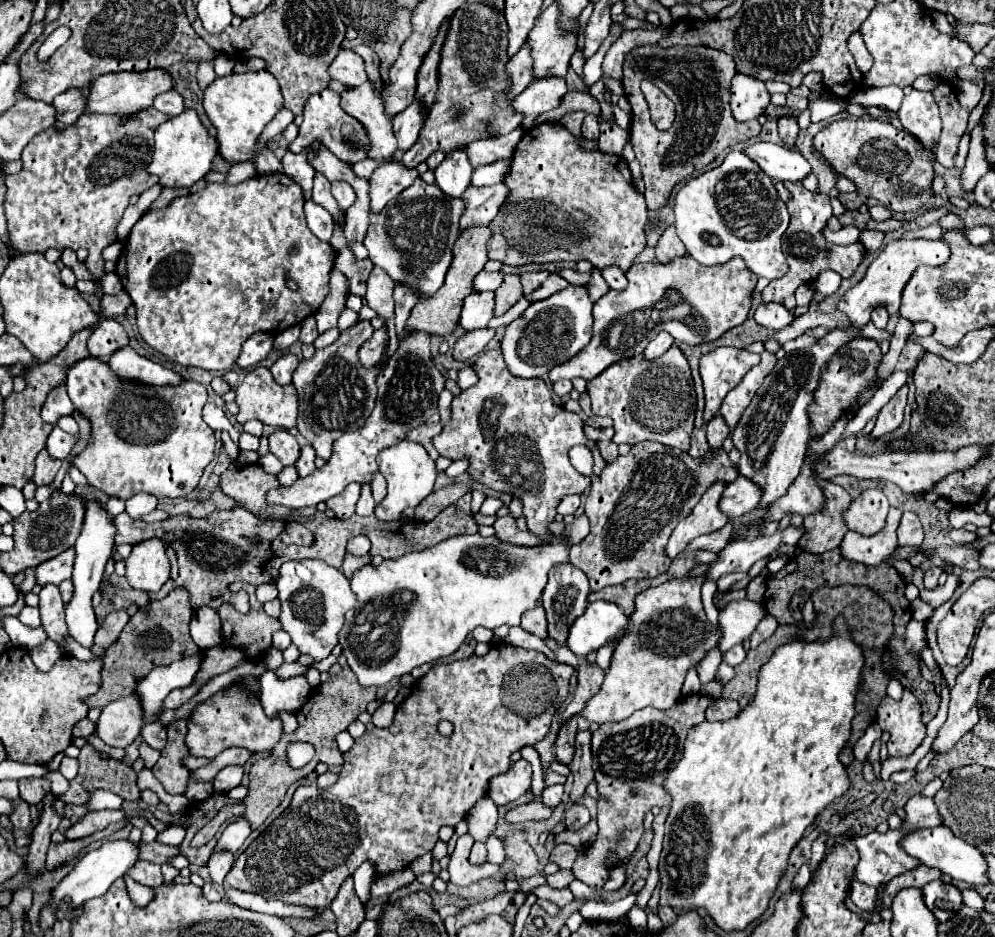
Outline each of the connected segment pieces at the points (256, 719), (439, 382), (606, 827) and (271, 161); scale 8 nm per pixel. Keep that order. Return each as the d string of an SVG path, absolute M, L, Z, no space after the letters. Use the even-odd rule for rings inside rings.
M224 687L206 701L198 703L188 719L188 733L186 733L186 747L190 755L214 759L228 747L244 747L252 753L270 751L282 735L282 721L280 717L264 715L260 699L248 699L244 691L236 691L236 687ZM216 699L224 699L218 701Z
M398 283L394 287L394 301L396 301L396 331L400 335L400 349L388 359L388 365L378 375L378 399L372 415L366 419L364 427L352 433L344 433L336 443L332 457L326 461L322 469L316 469L306 479L296 479L290 487L278 487L268 491L266 503L268 505L284 505L288 509L306 509L316 507L322 501L344 491L344 487L352 481L356 483L370 483L370 475L376 471L376 455L390 445L400 443L406 433L420 423L428 421L430 415L438 411L438 395L444 391L444 375L434 365L430 357L430 337L424 333L404 333L406 319L410 317L410 309L418 303L418 287L406 287Z
M696 693L682 697L668 711L644 707L618 723L604 723L592 733L592 757L594 779L598 785L598 835L590 849L580 851L572 873L594 889L602 889L610 869L606 865L608 851L614 851L620 859L632 855L638 845L644 827L642 819L654 805L670 807L672 797L664 789L664 779L670 769L682 759L684 739L690 727L704 721L704 711L714 703L712 697Z
M258 71L258 73L240 73L240 75L232 73L220 77L204 89L202 105L210 123L216 127L218 155L224 161L228 163L250 161L254 163L258 175L282 173L282 163L278 161L278 157L270 153L270 149L258 149L260 133L282 107L282 93L274 75L270 75L268 71Z

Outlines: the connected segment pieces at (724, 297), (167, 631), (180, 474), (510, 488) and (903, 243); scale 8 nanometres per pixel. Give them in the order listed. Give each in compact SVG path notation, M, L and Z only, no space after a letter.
M678 257L668 265L638 263L626 271L626 279L628 287L624 291L608 291L594 303L594 325L588 347L576 359L554 367L550 371L552 383L574 377L594 379L612 363L640 355L660 331L668 331L676 341L688 345L714 341L746 321L752 291L758 281L738 257L714 267L700 267L692 257Z
M184 589L172 591L162 601L152 601L150 611L138 611L122 629L120 639L106 651L104 671L102 671L102 687L96 695L88 697L90 707L106 707L108 703L134 693L136 683L144 679L154 667L170 665L188 655L202 653L188 631L188 623L192 619L192 607L188 603L188 593Z
M100 359L78 361L66 377L74 407L92 425L88 447L74 459L74 467L92 487L124 501L142 491L154 497L184 497L196 489L216 447L214 431L202 419L206 389L200 383L144 387L112 375L108 363Z
M500 349L482 353L474 363L474 371L480 381L452 401L452 417L442 433L432 437L432 443L442 457L450 457L452 461L468 457L468 473L488 489L520 497L524 501L528 531L550 535L548 523L554 521L560 499L570 493L580 495L590 487L590 479L570 465L570 447L586 445L592 451L596 475L602 473L606 461L598 445L584 435L584 421L576 413L556 405L542 379L514 377Z
M938 237L934 241L928 239L898 239L898 241L890 241L882 253L872 261L872 265L868 267L864 279L852 287L850 291L846 291L846 295L842 297L842 301L838 303L838 309L844 311L850 321L854 323L854 327L862 327L870 321L870 311L878 305L886 307L890 315L898 313L900 309L900 295L902 289L906 287L906 283L910 281L912 273L918 269L918 265L930 265L930 267L940 267L948 261L950 257L950 247L946 243L944 237Z

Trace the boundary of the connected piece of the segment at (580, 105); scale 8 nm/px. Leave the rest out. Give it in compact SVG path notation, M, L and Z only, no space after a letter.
M566 93L562 103L554 111L548 111L548 115L540 115L536 123L540 125L540 123L560 121L560 117L570 111L584 111L584 113L594 113L600 117L600 105L590 93Z

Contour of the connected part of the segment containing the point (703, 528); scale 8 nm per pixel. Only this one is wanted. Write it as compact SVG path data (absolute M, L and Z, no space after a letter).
M714 483L696 503L694 511L686 519L682 519L682 523L678 523L678 527L672 531L666 543L666 555L670 559L676 559L692 539L706 533L714 533L726 525L728 517L718 509L718 501L724 487L724 483Z

